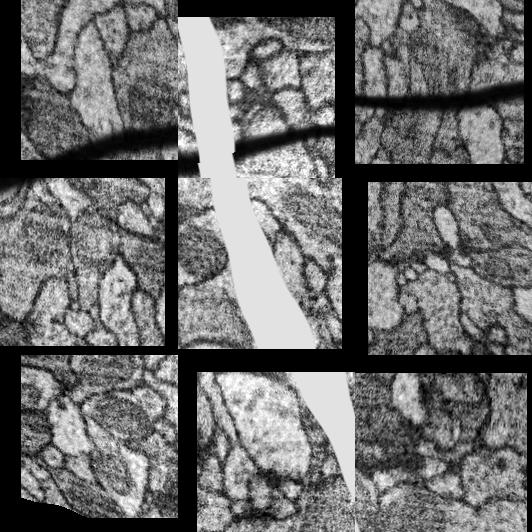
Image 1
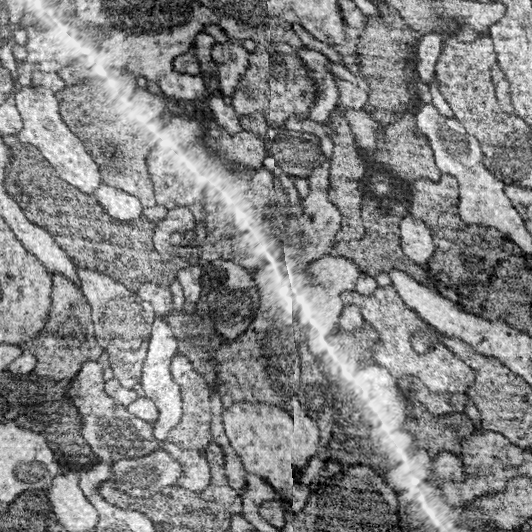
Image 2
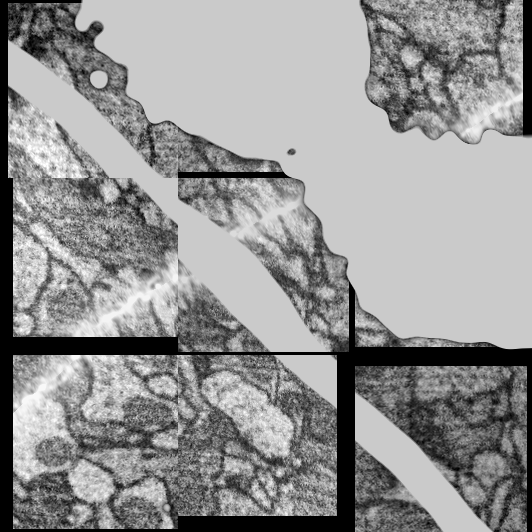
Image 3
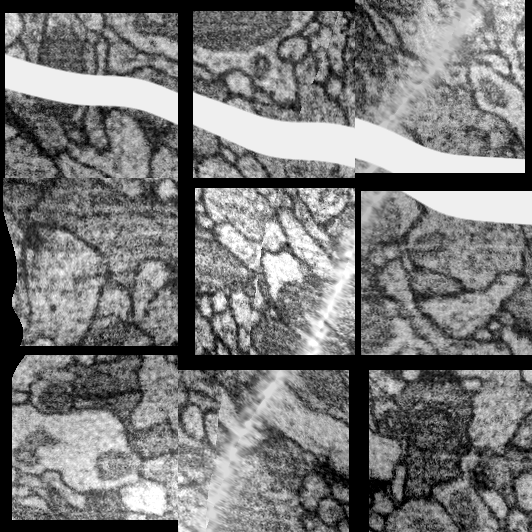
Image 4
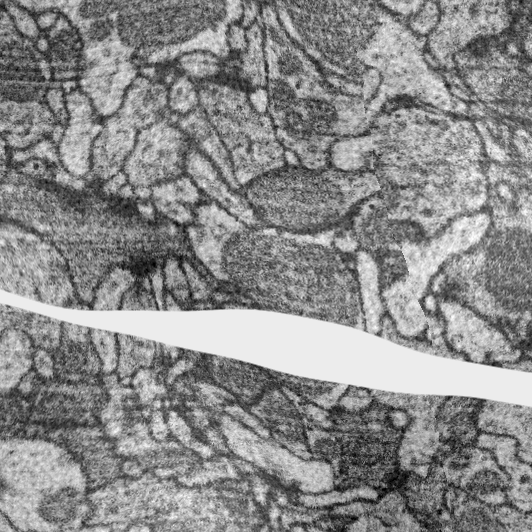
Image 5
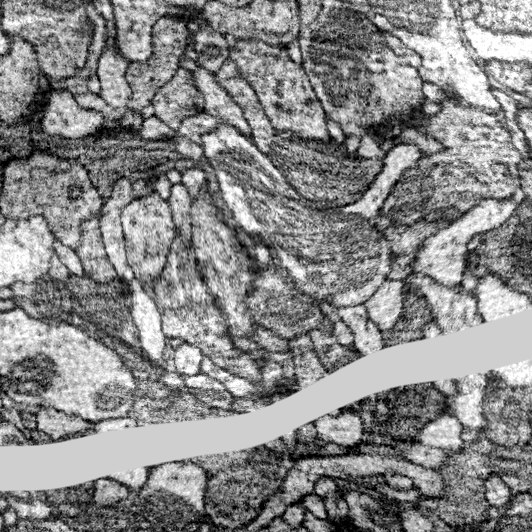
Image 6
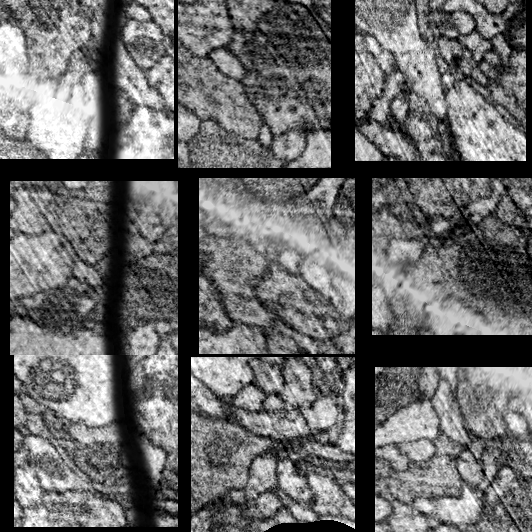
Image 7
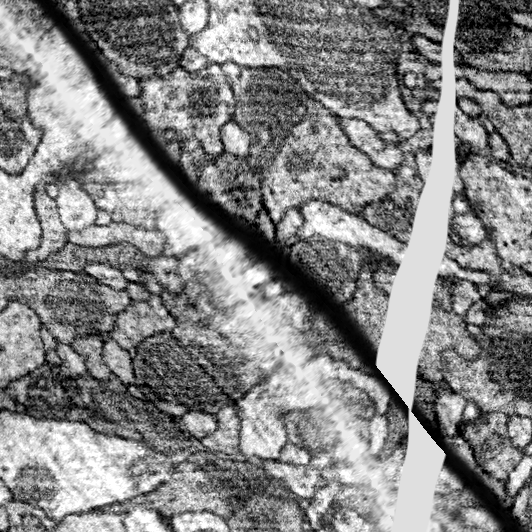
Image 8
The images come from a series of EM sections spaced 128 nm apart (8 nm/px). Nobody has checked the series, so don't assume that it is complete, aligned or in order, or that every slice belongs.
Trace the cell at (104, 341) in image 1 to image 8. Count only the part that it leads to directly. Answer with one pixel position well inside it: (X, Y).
(203, 425)

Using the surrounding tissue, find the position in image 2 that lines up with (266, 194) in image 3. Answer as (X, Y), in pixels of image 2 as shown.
(266, 213)

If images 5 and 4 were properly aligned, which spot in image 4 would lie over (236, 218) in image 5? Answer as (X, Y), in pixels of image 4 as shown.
(302, 253)

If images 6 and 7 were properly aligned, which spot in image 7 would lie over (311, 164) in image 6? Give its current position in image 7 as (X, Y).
(231, 155)

